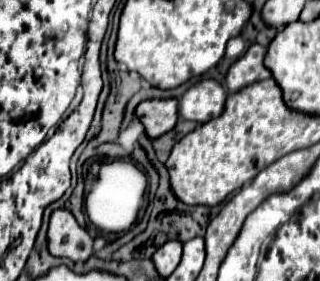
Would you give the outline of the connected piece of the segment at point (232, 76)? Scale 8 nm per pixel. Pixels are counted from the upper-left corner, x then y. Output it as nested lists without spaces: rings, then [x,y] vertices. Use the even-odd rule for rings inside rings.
[[[251,44],[249,50],[231,64],[227,72],[227,92],[237,92],[253,82],[271,78],[271,72],[265,68],[263,58],[265,58],[265,46]]]

